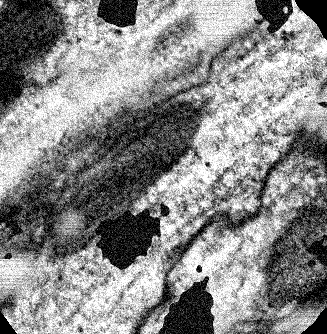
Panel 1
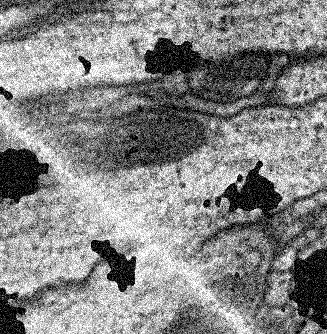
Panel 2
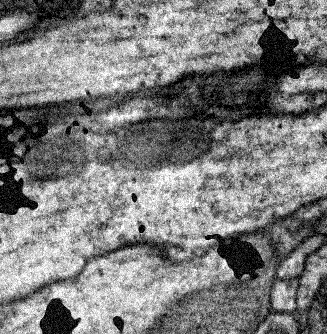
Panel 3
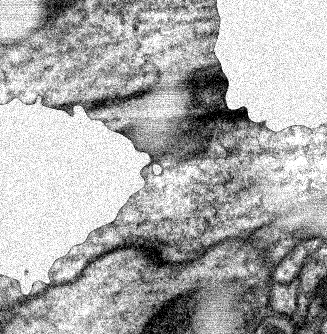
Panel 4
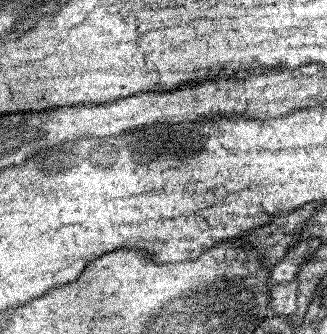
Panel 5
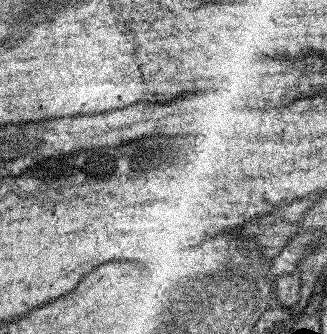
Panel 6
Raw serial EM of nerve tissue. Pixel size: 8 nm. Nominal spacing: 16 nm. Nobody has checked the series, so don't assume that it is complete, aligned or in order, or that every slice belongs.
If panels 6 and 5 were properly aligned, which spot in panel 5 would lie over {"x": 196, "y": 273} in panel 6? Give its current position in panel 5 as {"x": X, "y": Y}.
{"x": 195, "y": 284}

